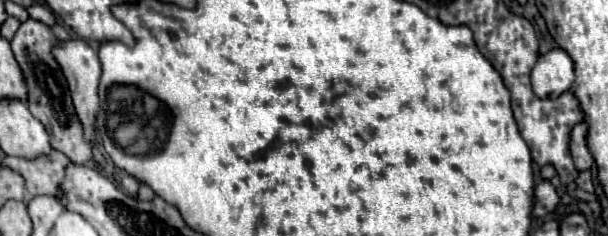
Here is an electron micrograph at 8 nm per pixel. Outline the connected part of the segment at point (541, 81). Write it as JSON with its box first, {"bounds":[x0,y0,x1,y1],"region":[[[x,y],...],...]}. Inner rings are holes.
{"bounds":[530,48,574,98],"region":[[[554,48],[538,58],[530,72],[532,90],[538,98],[558,98],[574,82],[574,66],[570,56]]]}

